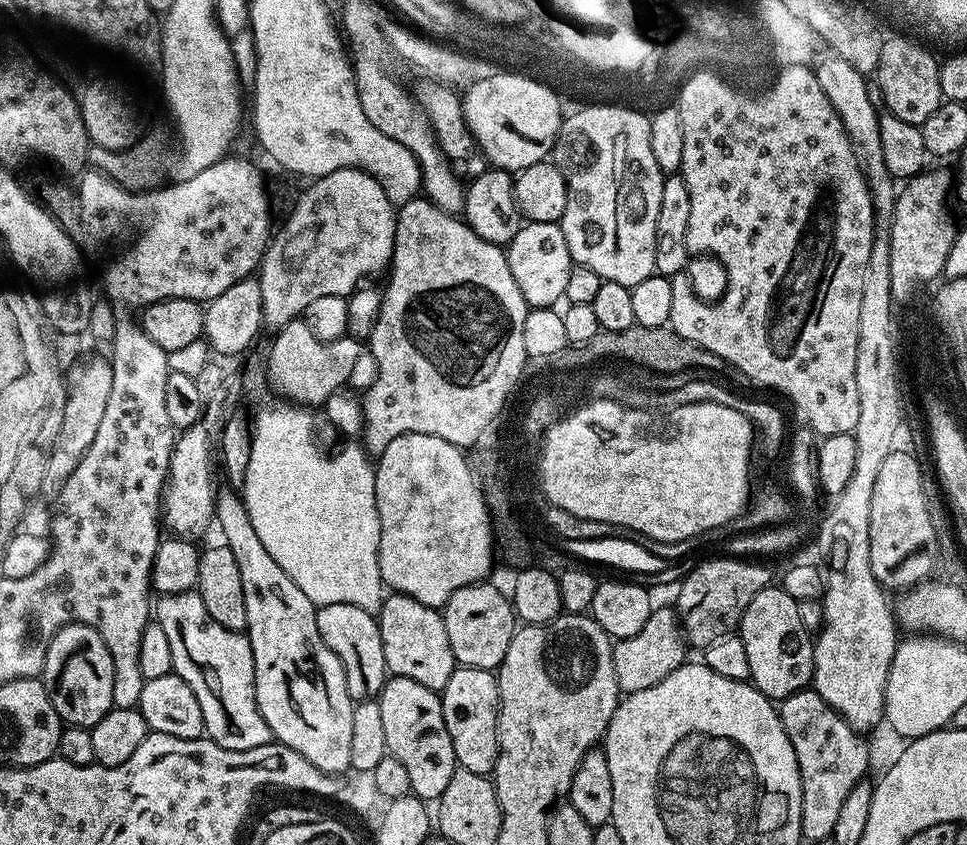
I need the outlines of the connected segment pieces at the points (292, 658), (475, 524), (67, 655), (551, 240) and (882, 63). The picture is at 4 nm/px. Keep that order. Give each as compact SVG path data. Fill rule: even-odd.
M220 486L215 489L215 495L214 520L217 525L220 523L220 532L224 535L221 536L223 543L228 545L230 554L234 554L234 559L238 561L238 571L240 571L242 577L242 595L246 597L246 635L250 642L250 650L254 654L254 686L256 687L258 710L262 714L262 718L266 718L266 726L270 726L273 737L279 743L290 746L290 750L298 750L298 754L302 754L302 758L306 758L306 762L314 762L314 766L318 766L318 770L329 774L341 774L340 772L344 771L347 773L352 767L350 762L350 733L354 701L348 692L346 674L338 654L334 654L334 650L330 650L330 646L326 646L326 642L322 642L322 634L318 634L317 605L312 604L310 598L306 598L306 594L302 594L302 590L298 590L298 586L294 586L290 574L286 574L286 570L282 570L282 566L278 566L278 562L274 562L274 558L270 558L270 550L266 550L266 546L262 546L262 538L258 538L258 534L254 530L254 522L250 522L250 514L246 510L241 493L237 489Z
M402 434L386 446L386 450L375 461L376 481L374 482L374 494L378 506L378 518L380 519L380 549L378 550L378 566L380 577L385 585L393 593L403 594L422 602L426 606L440 610L445 602L462 586L478 584L489 579L492 572L492 552L494 556L494 533L492 531L492 518L488 515L488 504L484 501L484 490L480 487L477 477L474 475L473 465L461 449L456 448L450 442L446 442L437 436L430 434Z
M68 624L60 628L48 644L41 677L51 696L55 712L67 725L92 728L114 706L113 656L105 640L93 627Z
M525 223L506 245L506 251L510 262L510 274L514 274L514 282L518 282L518 290L522 290L524 301L529 306L551 308L561 303L566 290L566 278L570 278L574 261L559 224Z
M888 36L878 59L874 82L882 90L884 108L893 112L902 122L917 126L924 124L944 100L942 86L938 86L940 64L920 44L904 36Z

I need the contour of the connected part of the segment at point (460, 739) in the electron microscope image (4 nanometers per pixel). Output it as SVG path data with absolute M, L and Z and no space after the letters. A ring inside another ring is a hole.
M457 666L454 674L450 674L450 682L446 682L442 689L440 701L442 714L446 718L446 730L450 730L450 742L454 742L457 765L470 770L470 774L488 776L495 773L496 759L500 753L500 686L497 673L486 668Z

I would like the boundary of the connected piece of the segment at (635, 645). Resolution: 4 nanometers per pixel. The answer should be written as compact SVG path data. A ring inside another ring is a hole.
M653 607L646 626L642 626L638 634L613 643L612 657L621 693L650 690L650 686L658 686L658 682L662 682L666 674L674 674L674 670L684 667L684 648L686 649L686 641L675 607Z

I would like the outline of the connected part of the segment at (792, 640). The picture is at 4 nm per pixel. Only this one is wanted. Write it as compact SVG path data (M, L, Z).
M769 586L754 594L754 602L746 606L746 614L740 619L738 635L742 638L742 646L746 646L746 655L750 657L750 683L769 700L785 700L790 694L801 692L811 685L814 670L814 636L806 630L802 614L798 614L798 601L780 586Z

